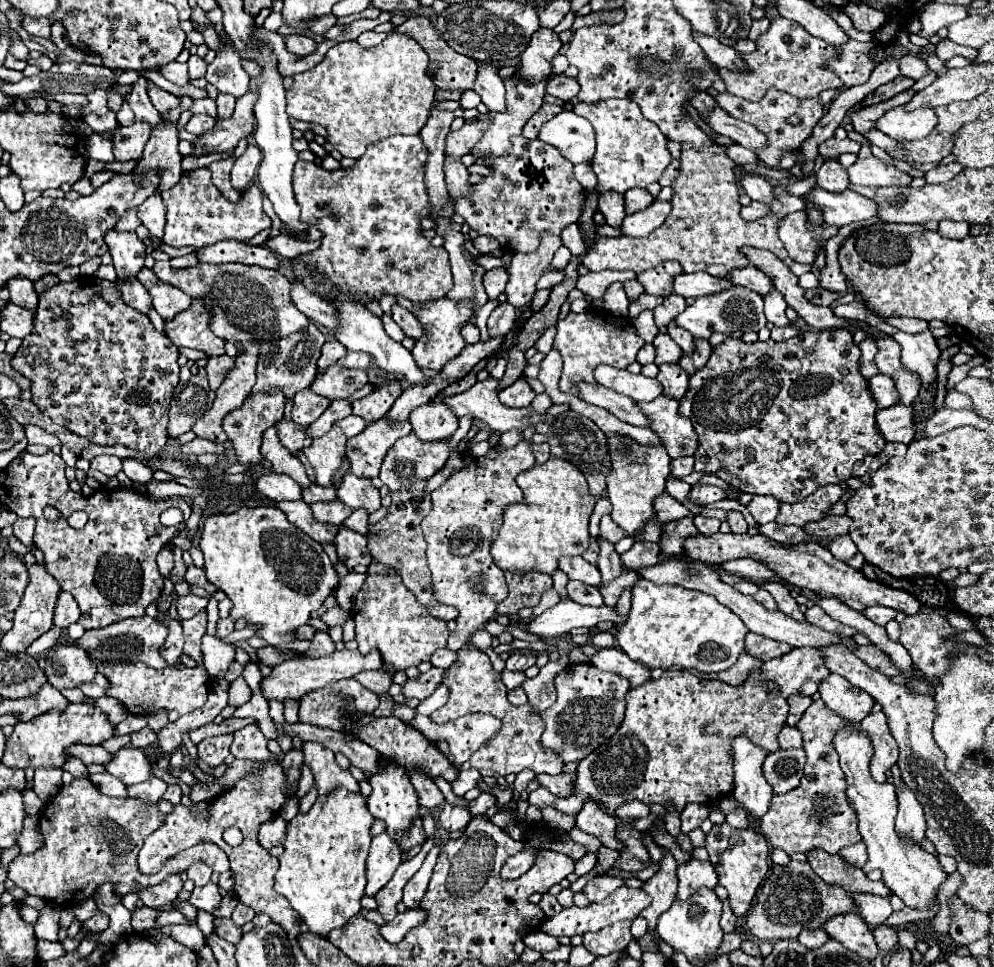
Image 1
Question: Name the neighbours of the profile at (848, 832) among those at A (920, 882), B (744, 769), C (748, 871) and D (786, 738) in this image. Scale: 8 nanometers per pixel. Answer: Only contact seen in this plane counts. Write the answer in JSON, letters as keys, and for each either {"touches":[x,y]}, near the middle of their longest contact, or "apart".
{"A":{"touches":[846,783]},"B":{"touches":[769,805]},"C":{"touches":[765,839]},"D":{"touches":[801,735]}}

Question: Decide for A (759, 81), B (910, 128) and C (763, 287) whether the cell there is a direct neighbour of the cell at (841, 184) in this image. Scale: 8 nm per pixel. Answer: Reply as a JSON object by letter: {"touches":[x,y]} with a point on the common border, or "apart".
{"A":"apart","B":"apart","C":"apart"}

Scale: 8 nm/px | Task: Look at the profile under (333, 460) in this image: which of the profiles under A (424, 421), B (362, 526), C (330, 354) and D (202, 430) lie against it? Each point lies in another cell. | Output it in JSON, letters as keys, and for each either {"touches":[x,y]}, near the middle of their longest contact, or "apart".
{"A":"apart","B":"apart","C":"apart","D":"apart"}

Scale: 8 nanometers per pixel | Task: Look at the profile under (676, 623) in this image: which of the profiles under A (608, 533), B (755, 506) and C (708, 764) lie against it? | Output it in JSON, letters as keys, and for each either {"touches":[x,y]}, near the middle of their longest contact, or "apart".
{"A":"apart","B":"apart","C":{"touches":[680,668]}}

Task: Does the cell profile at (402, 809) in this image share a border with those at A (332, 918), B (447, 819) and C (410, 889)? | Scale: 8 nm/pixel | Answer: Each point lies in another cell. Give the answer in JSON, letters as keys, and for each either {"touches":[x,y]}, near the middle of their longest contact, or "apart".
{"A":{"touches":[368,809]},"B":"apart","C":"apart"}

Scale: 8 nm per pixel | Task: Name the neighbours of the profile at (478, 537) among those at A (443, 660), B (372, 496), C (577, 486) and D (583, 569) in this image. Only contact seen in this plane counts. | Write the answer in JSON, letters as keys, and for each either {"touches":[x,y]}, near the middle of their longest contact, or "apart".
{"A":{"touches":[451,649]},"B":"apart","C":{"touches":[504,513]},"D":"apart"}

